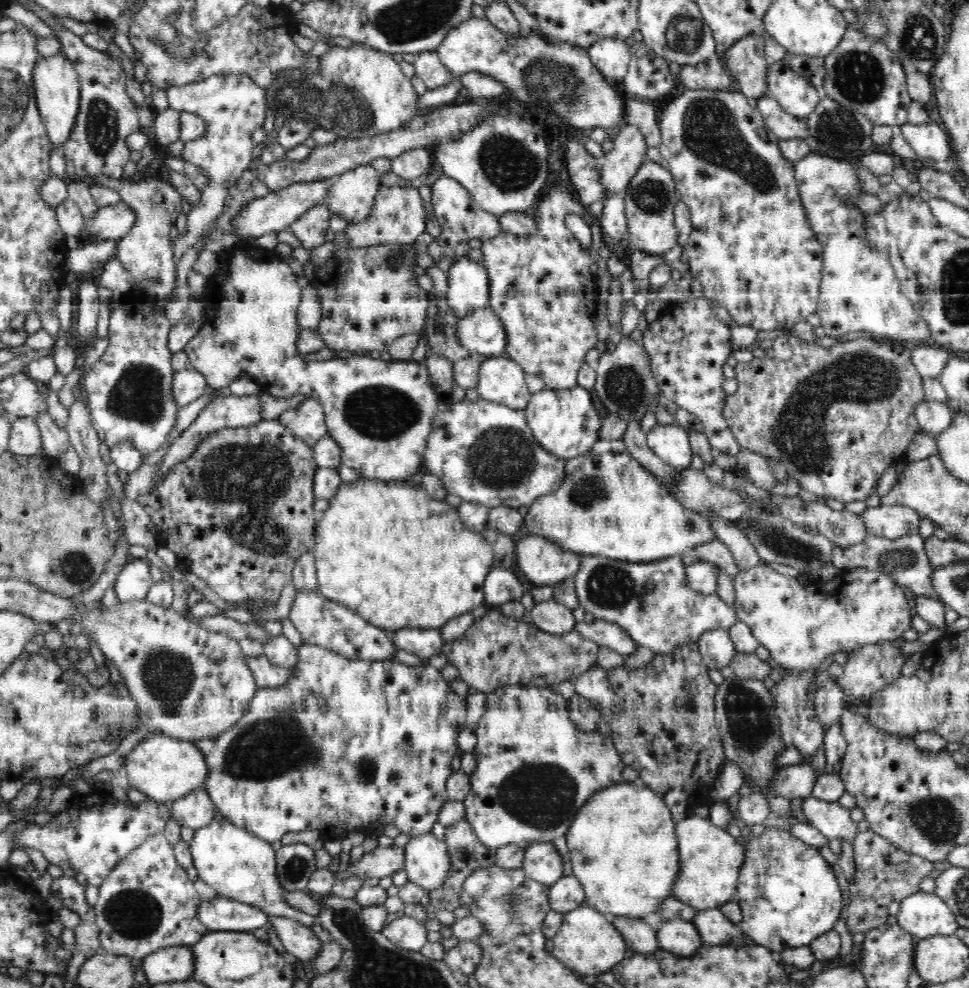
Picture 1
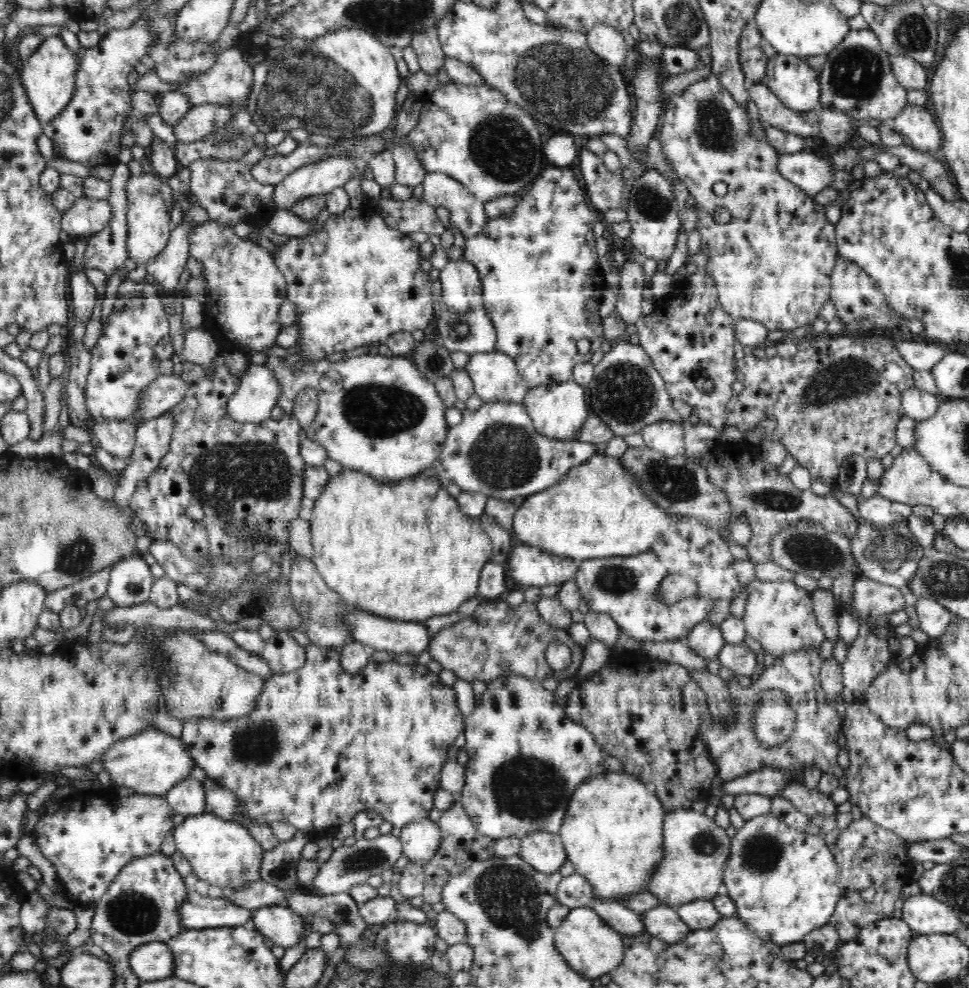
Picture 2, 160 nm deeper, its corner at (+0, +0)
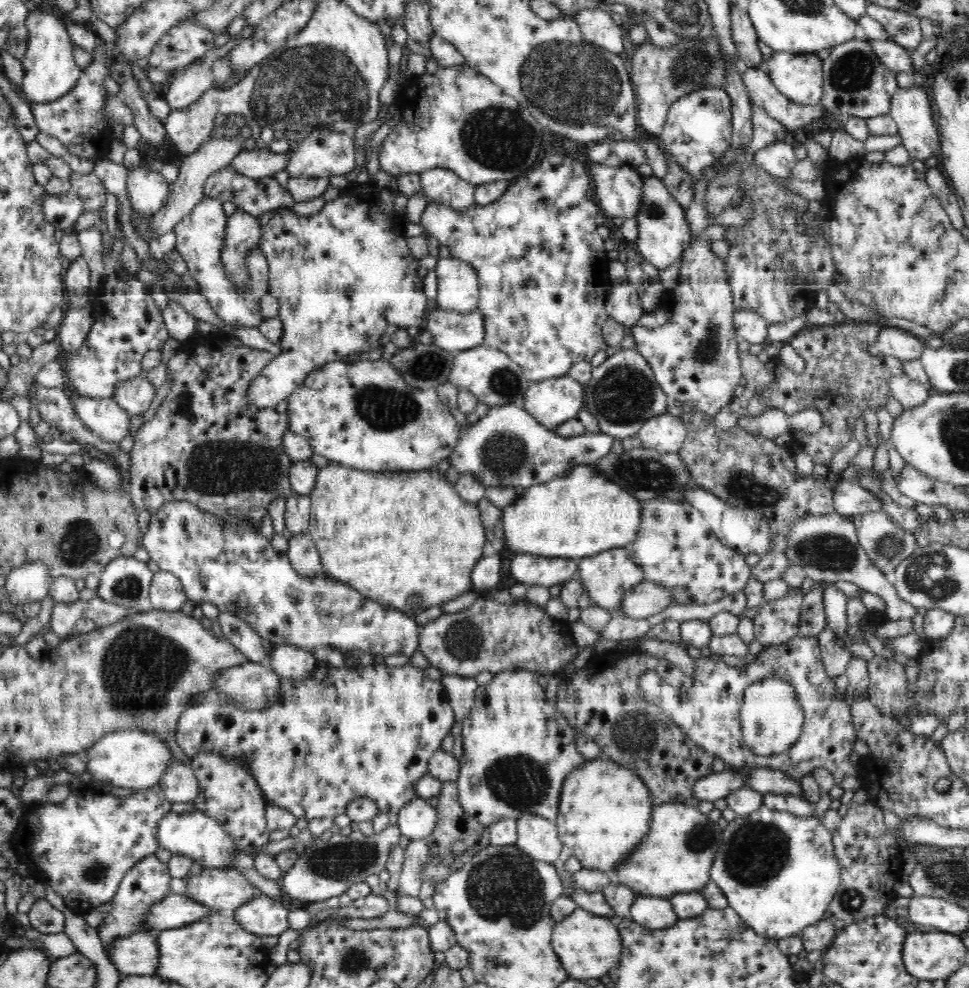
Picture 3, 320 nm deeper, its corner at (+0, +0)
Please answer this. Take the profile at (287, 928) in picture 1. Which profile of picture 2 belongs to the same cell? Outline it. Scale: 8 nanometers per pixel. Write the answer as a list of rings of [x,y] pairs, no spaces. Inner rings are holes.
[[[283,904],[256,910],[252,922],[258,933],[271,938],[274,944],[285,949],[298,944],[306,932],[301,916]]]

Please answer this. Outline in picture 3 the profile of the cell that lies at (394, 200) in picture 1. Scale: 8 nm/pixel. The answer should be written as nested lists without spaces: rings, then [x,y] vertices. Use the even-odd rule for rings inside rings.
[[[562,151],[548,152],[546,158],[542,162],[538,162],[532,167],[528,176],[517,178],[516,181],[510,182],[506,192],[497,198],[493,203],[482,206],[474,203],[463,211],[452,209],[436,201],[428,202],[425,210],[421,215],[420,224],[425,230],[442,246],[448,246],[451,256],[460,260],[469,262],[476,271],[478,282],[480,283],[479,304],[477,309],[485,318],[486,338],[485,345],[495,348],[496,350],[506,353],[515,364],[518,364],[530,382],[540,382],[550,380],[550,378],[558,378],[568,375],[570,368],[576,362],[582,360],[590,361],[594,354],[600,350],[600,346],[605,341],[603,340],[602,328],[604,322],[609,318],[606,308],[606,298],[609,296],[609,290],[612,288],[612,283],[608,277],[608,263],[610,259],[607,256],[607,251],[604,249],[604,239],[596,232],[598,224],[596,224],[596,216],[600,214],[600,207],[594,201],[588,199],[586,194],[589,194],[590,176],[586,172],[586,166],[580,161],[574,160],[573,157],[568,157],[562,154]]]

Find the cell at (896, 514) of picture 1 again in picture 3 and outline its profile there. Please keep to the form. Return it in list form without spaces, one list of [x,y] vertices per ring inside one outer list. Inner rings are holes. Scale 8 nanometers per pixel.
[[[841,477],[833,490],[833,503],[835,512],[847,517],[881,510],[881,501],[873,492]]]

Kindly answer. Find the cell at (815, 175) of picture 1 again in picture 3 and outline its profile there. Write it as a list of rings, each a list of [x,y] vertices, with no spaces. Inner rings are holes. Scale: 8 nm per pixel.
[[[784,141],[771,142],[767,147],[754,153],[754,164],[761,166],[774,177],[792,178],[790,170],[798,161],[793,146]]]

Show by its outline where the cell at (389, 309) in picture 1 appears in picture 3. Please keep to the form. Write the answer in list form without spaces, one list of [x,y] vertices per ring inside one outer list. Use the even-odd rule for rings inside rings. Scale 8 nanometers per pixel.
[[[375,182],[352,183],[350,188],[346,188],[341,192],[335,200],[325,203],[323,209],[315,215],[302,217],[296,215],[290,208],[278,209],[276,214],[272,216],[266,226],[261,230],[261,239],[259,248],[266,257],[269,266],[269,294],[278,300],[278,319],[284,325],[284,334],[280,340],[281,352],[270,362],[262,373],[252,381],[248,388],[248,401],[250,406],[258,407],[258,409],[274,409],[275,406],[287,400],[287,398],[300,386],[315,369],[320,368],[330,362],[337,362],[346,359],[353,353],[361,353],[370,351],[371,349],[380,348],[385,340],[385,330],[388,326],[394,325],[398,329],[413,328],[420,331],[420,326],[424,322],[426,316],[426,307],[428,306],[428,298],[424,294],[423,269],[418,265],[418,259],[413,257],[412,251],[408,247],[406,235],[404,235],[404,226],[408,222],[405,213],[399,213],[394,209],[394,200],[398,191],[392,190],[388,186],[378,187]]]

